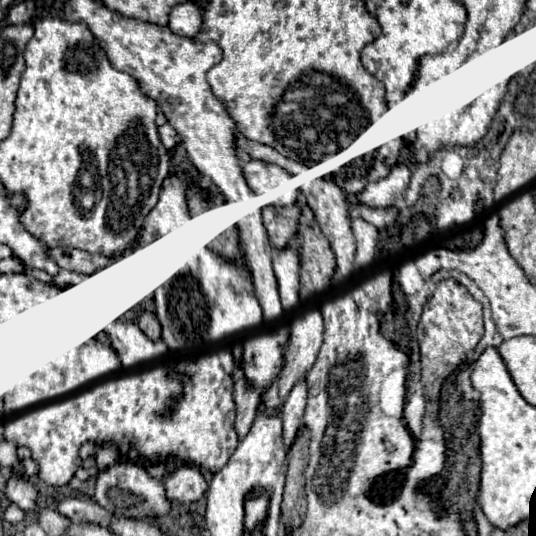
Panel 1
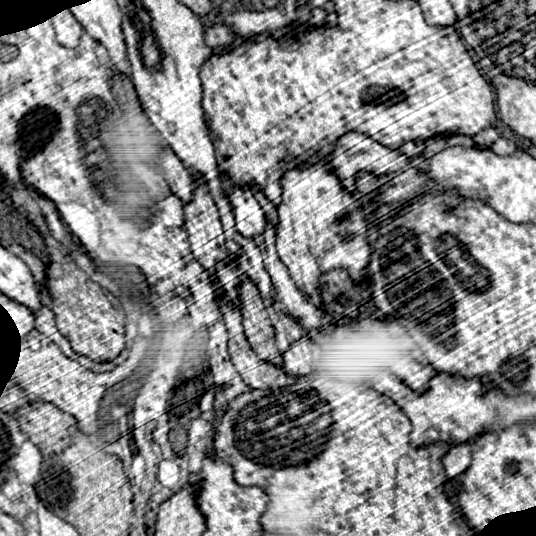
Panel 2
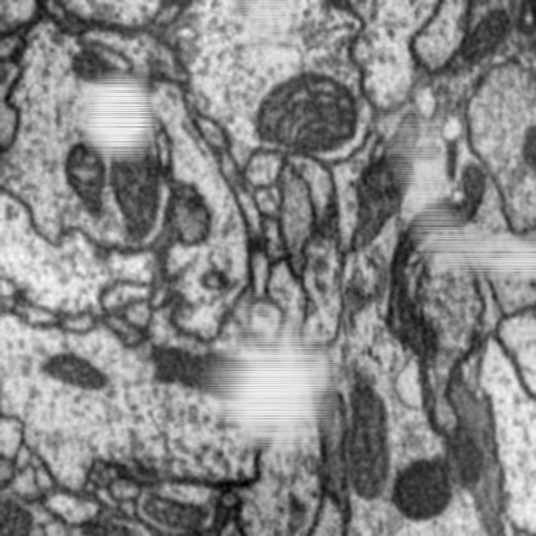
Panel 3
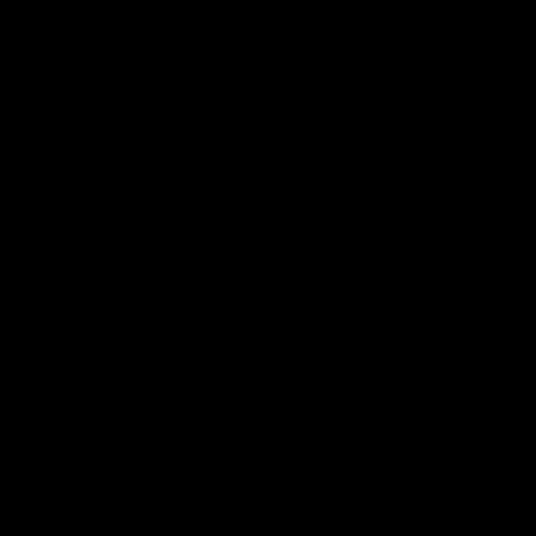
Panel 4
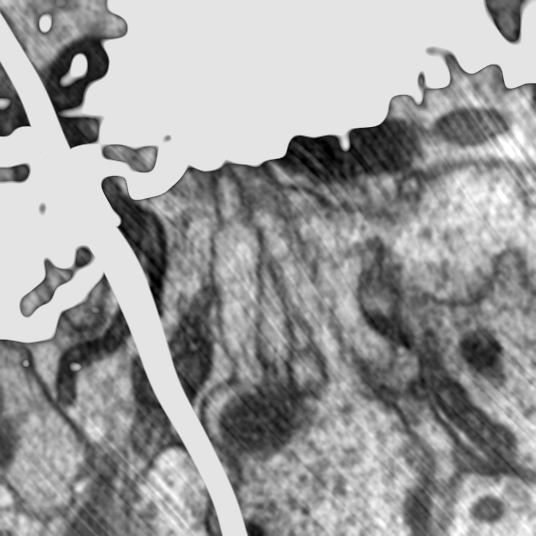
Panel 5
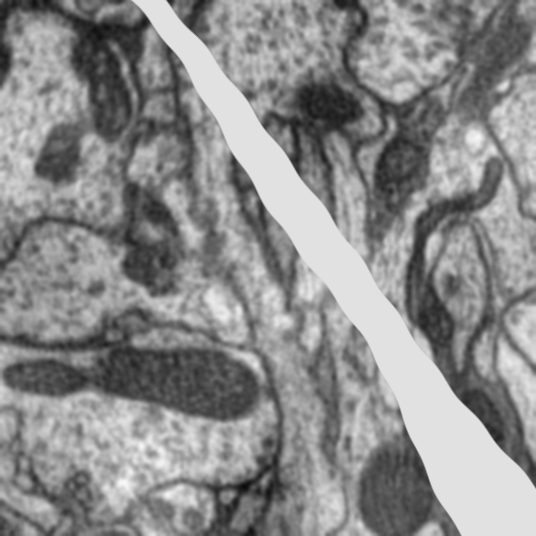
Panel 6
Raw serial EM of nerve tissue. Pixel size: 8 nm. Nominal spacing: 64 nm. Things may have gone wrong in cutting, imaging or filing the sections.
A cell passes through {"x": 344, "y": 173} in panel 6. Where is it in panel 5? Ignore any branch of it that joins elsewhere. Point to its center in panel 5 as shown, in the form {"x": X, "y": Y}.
{"x": 234, "y": 266}

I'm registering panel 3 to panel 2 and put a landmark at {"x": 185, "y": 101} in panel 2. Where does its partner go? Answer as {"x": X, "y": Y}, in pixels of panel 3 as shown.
{"x": 282, "y": 455}

